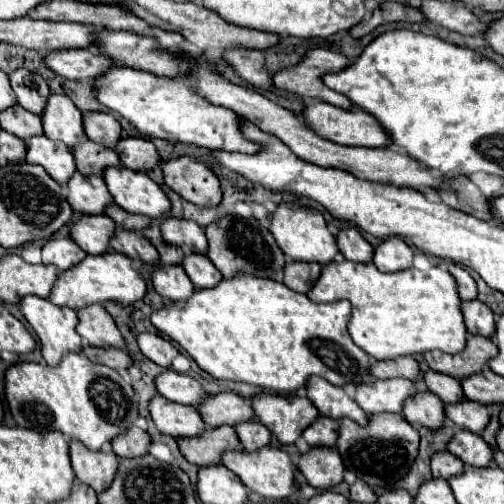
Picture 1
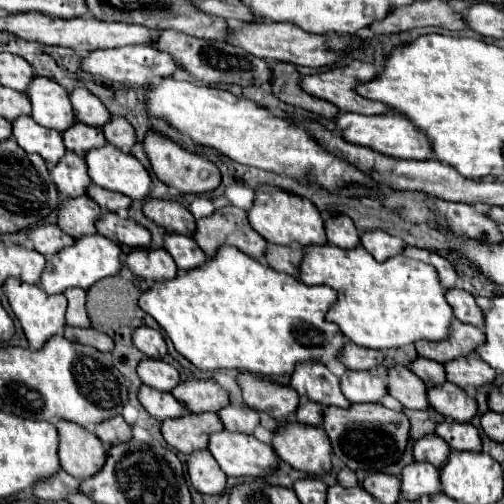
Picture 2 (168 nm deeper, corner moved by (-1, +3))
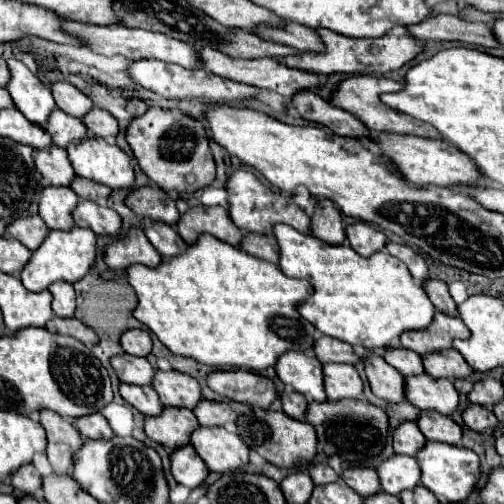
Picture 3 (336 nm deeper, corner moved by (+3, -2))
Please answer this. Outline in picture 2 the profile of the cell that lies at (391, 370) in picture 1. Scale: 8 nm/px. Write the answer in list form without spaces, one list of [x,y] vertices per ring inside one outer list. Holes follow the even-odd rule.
[[[346,339],[346,347],[340,351],[340,361],[346,365],[346,369],[368,371],[368,369],[374,369],[374,365],[380,365],[384,361],[384,355],[374,349],[364,349]]]

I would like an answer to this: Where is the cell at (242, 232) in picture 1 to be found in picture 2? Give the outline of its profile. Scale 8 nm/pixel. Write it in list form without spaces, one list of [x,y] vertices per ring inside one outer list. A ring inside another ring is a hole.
[[[232,205],[214,211],[210,217],[198,219],[194,239],[206,255],[214,255],[216,249],[226,243],[254,259],[262,259],[268,247],[268,241],[250,227],[246,211]]]

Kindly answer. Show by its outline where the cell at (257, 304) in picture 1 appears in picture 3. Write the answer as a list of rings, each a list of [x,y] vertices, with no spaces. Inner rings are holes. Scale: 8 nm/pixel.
[[[202,234],[196,244],[188,246],[186,254],[162,260],[158,268],[136,264],[126,274],[138,296],[134,318],[146,324],[172,354],[192,358],[202,366],[260,372],[274,366],[284,352],[310,352],[314,348],[316,328],[298,312],[298,306],[314,294],[312,284],[292,280],[278,266],[252,258],[210,234]]]

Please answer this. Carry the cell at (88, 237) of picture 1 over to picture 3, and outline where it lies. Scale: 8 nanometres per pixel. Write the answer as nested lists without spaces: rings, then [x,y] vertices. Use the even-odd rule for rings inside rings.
[[[46,186],[40,194],[40,218],[50,230],[70,230],[74,228],[72,212],[80,198],[70,188]]]

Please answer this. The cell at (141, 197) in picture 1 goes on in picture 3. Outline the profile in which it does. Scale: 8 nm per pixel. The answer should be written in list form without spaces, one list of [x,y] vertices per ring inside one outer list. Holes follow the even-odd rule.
[[[86,138],[72,142],[66,150],[78,176],[104,184],[112,190],[134,188],[136,174],[130,158],[116,144],[104,142],[102,138]]]

